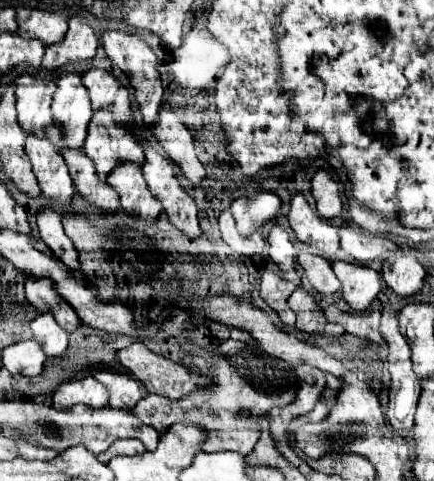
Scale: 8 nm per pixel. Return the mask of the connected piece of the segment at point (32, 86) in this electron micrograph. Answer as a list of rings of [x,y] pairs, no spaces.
[[[21,74],[17,80],[17,112],[19,124],[33,134],[45,136],[45,128],[53,124],[53,92],[55,82],[51,78],[41,78],[37,74]]]

